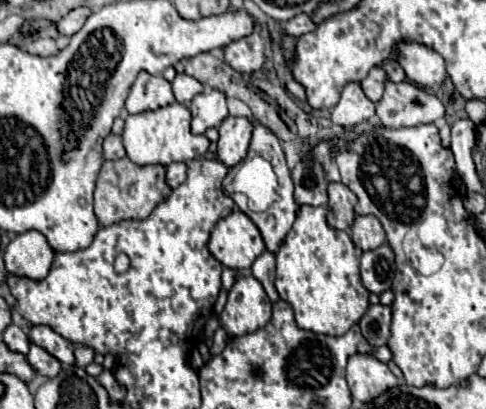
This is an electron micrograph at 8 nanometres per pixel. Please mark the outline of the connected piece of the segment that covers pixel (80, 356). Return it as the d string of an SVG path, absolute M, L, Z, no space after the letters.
M78 346L74 350L76 357L75 365L79 367L86 367L88 364L93 362L95 351L89 347Z

